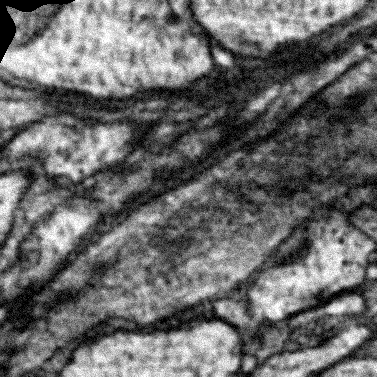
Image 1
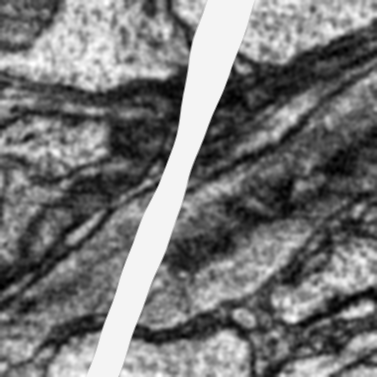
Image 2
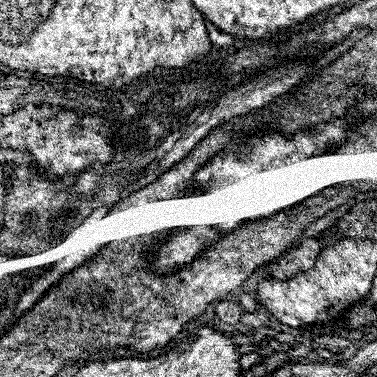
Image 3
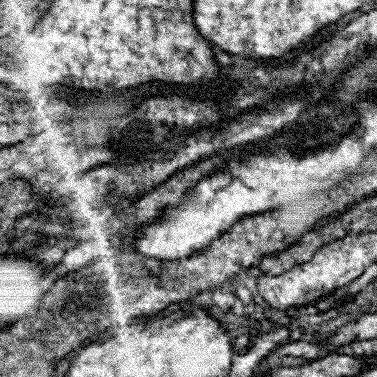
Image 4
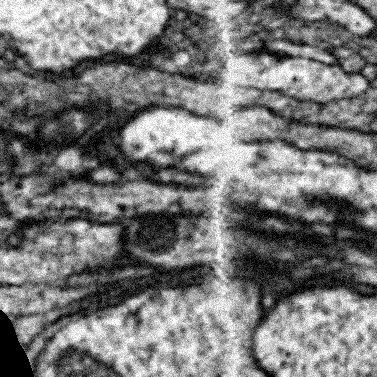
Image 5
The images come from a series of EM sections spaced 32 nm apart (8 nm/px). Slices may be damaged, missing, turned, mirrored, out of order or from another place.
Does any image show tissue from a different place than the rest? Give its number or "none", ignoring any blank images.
none

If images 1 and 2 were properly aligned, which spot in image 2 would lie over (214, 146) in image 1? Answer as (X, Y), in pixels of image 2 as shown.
(226, 151)

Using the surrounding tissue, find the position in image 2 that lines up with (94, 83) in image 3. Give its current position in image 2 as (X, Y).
(83, 92)

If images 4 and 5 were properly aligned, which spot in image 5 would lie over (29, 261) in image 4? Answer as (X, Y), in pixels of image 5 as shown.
(23, 172)

